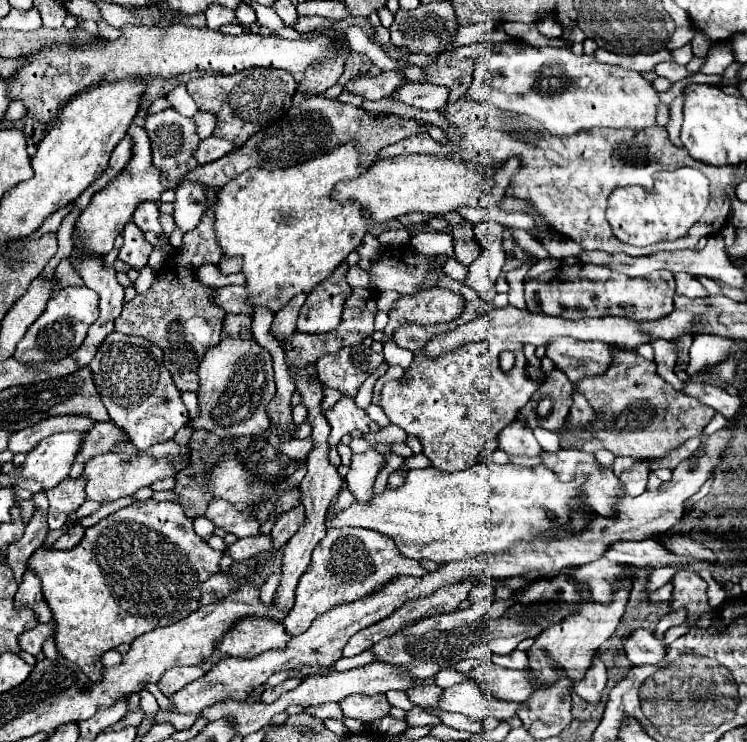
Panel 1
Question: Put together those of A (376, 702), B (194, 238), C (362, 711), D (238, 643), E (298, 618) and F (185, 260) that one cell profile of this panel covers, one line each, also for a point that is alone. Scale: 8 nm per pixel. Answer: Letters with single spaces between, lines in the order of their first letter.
A C
B F
D
E

